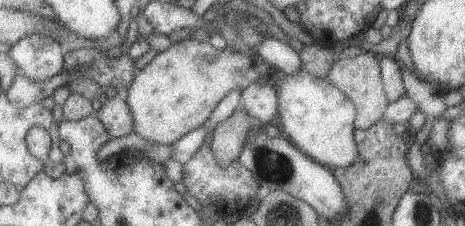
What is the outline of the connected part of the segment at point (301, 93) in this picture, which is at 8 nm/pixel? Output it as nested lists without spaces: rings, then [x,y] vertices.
[[[306,69],[295,75],[286,74],[278,83],[282,134],[325,167],[355,165],[360,158],[356,138],[358,107],[350,96],[329,78],[314,76]]]

